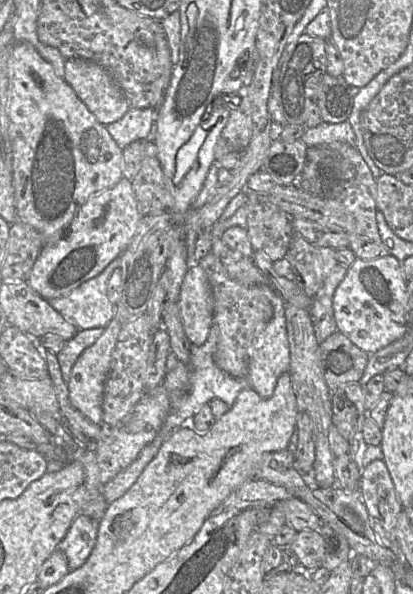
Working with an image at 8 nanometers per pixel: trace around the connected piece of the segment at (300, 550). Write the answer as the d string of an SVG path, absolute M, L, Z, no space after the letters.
M303 530L297 533L290 549L299 559L300 567L315 570L322 566L325 557L324 537L315 530Z

